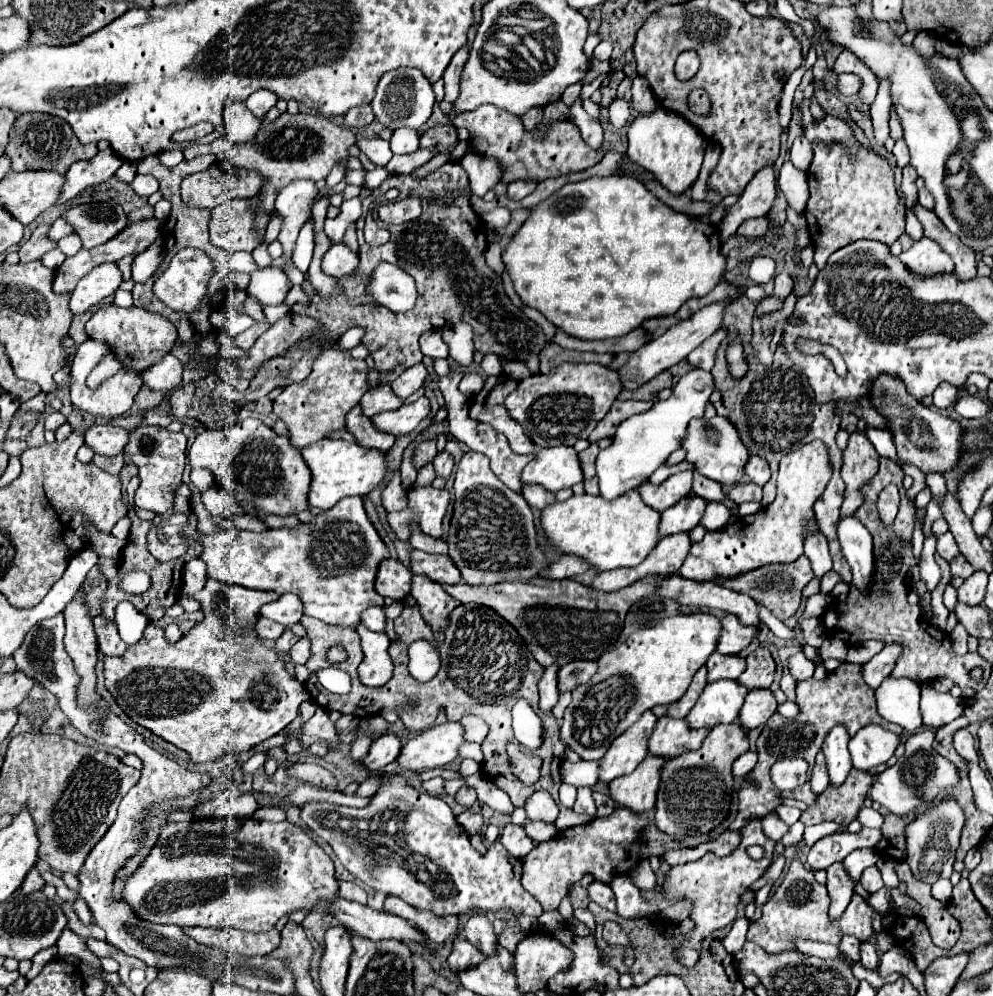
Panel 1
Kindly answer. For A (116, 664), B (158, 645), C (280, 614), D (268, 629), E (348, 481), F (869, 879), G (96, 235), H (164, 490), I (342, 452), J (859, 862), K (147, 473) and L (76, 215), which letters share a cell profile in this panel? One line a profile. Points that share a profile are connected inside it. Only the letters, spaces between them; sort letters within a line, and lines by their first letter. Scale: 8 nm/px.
A B
C
D
E I
F
G L
H K
J

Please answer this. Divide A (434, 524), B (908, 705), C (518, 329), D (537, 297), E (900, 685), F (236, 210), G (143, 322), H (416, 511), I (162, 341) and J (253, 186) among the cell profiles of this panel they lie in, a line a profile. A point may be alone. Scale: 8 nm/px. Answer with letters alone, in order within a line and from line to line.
A H
B E
C
D
F
G I
J

